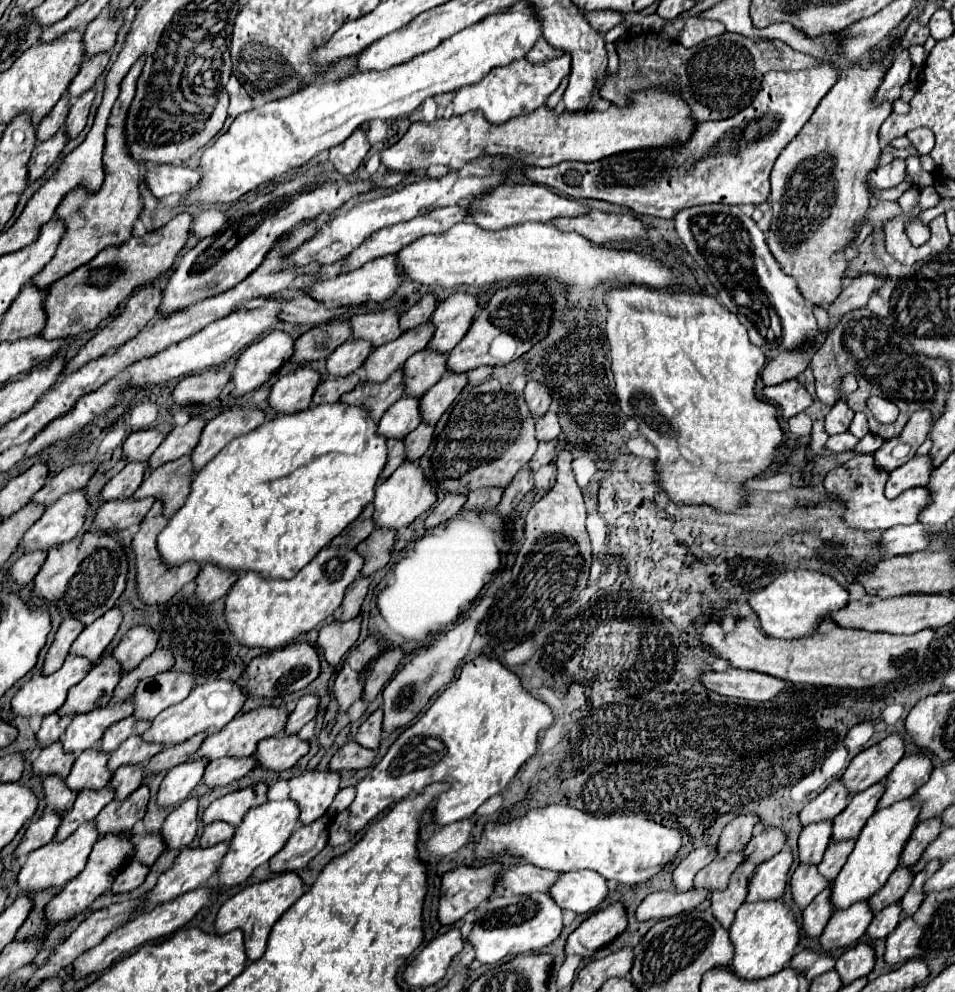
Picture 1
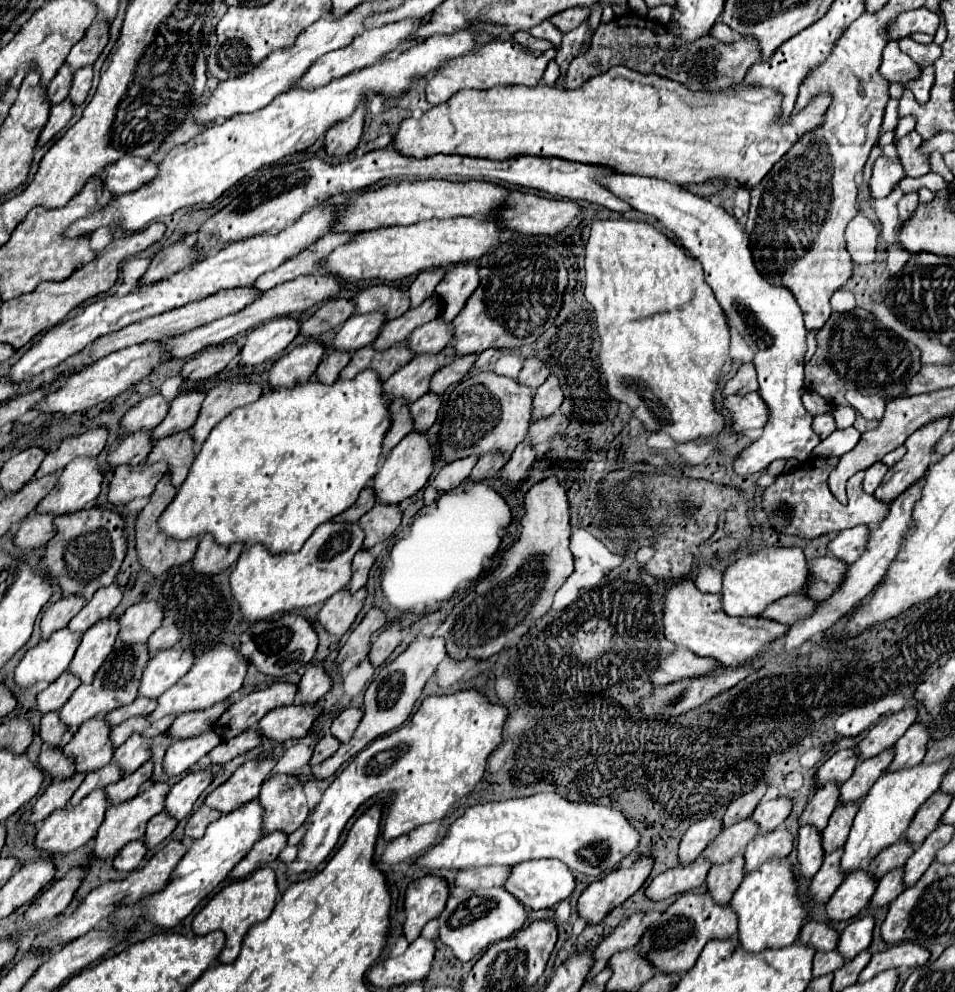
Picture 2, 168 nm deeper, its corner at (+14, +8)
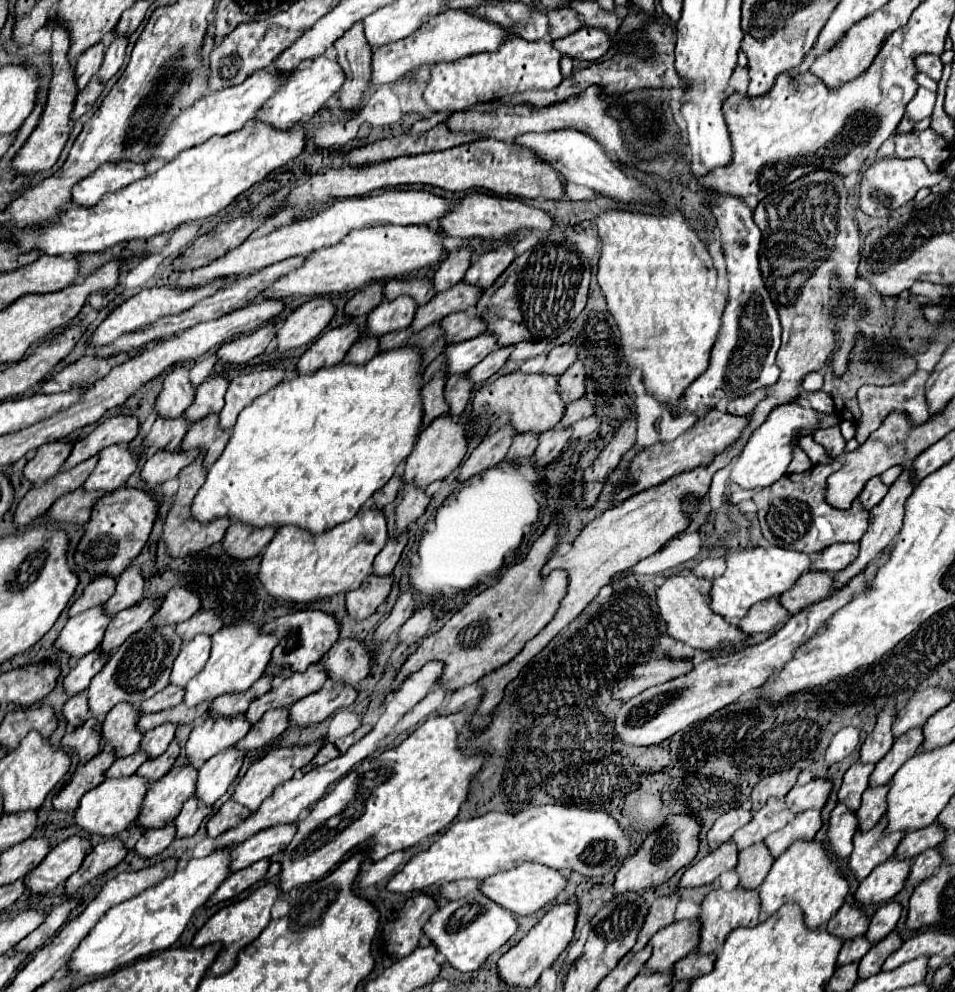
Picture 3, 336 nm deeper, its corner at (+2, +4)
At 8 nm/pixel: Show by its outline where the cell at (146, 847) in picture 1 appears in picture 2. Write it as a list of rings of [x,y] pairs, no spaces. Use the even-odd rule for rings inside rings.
[[[166,811],[154,815],[150,821],[148,821],[148,827],[146,827],[146,833],[144,833],[144,845],[148,849],[154,849],[158,847],[176,827],[176,821],[166,815]]]

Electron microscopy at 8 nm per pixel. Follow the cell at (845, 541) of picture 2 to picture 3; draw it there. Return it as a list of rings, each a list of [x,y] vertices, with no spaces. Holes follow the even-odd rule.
[[[836,543],[830,545],[826,551],[822,551],[814,561],[812,561],[812,571],[828,571],[836,573],[844,567],[848,567],[854,557],[858,557],[858,543]]]

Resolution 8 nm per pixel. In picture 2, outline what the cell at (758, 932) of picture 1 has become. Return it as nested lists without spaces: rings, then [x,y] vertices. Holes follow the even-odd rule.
[[[772,859],[770,863],[764,863],[758,871],[746,875],[728,905],[738,915],[736,939],[748,953],[792,945],[806,917],[806,909],[798,897],[798,887],[788,859]]]

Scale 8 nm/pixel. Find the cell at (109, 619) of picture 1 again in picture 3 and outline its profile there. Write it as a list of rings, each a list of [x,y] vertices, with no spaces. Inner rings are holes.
[[[130,565],[130,567],[118,577],[116,593],[106,601],[104,611],[110,613],[110,615],[116,615],[118,611],[136,605],[138,601],[144,599],[142,591],[144,591],[144,575],[142,575],[142,569]]]

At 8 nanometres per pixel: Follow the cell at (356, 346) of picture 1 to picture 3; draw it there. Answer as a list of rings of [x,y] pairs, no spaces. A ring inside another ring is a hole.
[[[400,295],[392,301],[382,301],[374,311],[370,311],[366,333],[382,337],[390,331],[408,327],[416,315],[416,307],[416,301],[408,295]]]

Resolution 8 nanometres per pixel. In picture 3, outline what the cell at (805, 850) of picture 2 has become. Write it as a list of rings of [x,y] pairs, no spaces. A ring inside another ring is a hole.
[[[844,803],[836,805],[828,829],[828,843],[836,857],[848,857],[852,853],[852,837],[856,831],[858,831],[856,811],[850,811]]]

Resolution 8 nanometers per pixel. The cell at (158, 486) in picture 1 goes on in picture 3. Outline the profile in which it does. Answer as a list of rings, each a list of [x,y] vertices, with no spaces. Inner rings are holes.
[[[206,415],[204,419],[196,421],[190,431],[186,433],[186,439],[182,441],[182,449],[204,449],[206,457],[206,469],[222,455],[224,447],[228,445],[230,431],[224,431],[218,427],[218,415]]]

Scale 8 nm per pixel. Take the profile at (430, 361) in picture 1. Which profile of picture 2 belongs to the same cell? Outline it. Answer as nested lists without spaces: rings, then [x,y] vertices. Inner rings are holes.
[[[434,319],[422,327],[418,327],[408,339],[406,343],[410,343],[410,351],[412,355],[434,355],[440,353],[452,339],[452,329],[448,323],[444,323],[442,319]]]

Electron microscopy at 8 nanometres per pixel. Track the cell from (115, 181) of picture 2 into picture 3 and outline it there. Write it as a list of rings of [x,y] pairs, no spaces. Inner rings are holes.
[[[116,161],[100,165],[92,175],[82,179],[72,187],[72,201],[76,205],[94,205],[102,195],[110,191],[118,191],[138,179],[146,177],[144,165],[130,163],[130,161]]]

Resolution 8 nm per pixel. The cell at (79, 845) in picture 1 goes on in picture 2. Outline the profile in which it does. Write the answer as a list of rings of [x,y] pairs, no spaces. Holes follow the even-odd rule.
[[[102,789],[92,791],[88,797],[84,797],[76,807],[64,807],[54,811],[40,827],[36,833],[36,841],[34,847],[38,851],[48,851],[48,853],[58,853],[58,855],[66,855],[70,851],[80,849],[82,845],[86,845],[98,831],[98,827],[102,825],[104,813],[108,809],[108,801]]]

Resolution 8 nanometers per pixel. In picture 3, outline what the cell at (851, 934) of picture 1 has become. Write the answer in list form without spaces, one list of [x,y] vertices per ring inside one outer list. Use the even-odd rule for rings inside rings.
[[[896,857],[886,859],[878,867],[874,867],[874,871],[860,883],[856,899],[862,905],[890,901],[906,885],[910,867],[912,859],[896,859]]]

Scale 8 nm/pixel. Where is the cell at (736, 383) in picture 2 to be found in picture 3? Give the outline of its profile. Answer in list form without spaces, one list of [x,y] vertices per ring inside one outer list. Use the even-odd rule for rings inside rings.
[[[758,389],[758,391],[752,391],[750,395],[746,395],[746,397],[742,397],[742,399],[730,401],[728,407],[726,407],[726,413],[730,413],[730,415],[740,415],[740,417],[750,415],[750,413],[754,411],[754,407],[764,399],[764,393],[766,393],[766,389]]]

